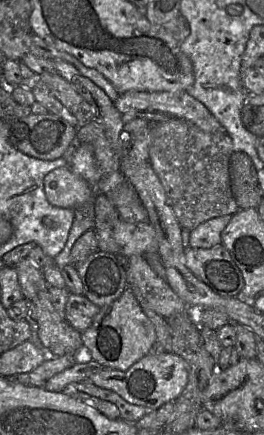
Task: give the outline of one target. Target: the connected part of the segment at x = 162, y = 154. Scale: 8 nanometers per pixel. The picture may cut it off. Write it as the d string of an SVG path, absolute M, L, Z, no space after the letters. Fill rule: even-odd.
M180 119L152 124L149 163L158 175L182 228L192 231L212 218L234 215L239 211L232 194L229 174L229 162L233 153L233 140L226 131L217 133L206 132Z

